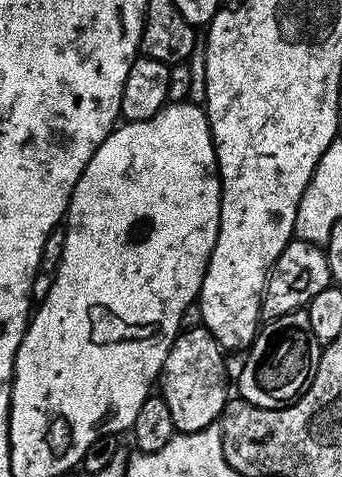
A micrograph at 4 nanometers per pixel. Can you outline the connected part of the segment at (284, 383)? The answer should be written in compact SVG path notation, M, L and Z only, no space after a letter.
M308 311L288 312L279 318L262 323L257 337L244 353L245 365L237 376L240 399L256 408L280 408L296 401L308 385L322 345L311 334Z

